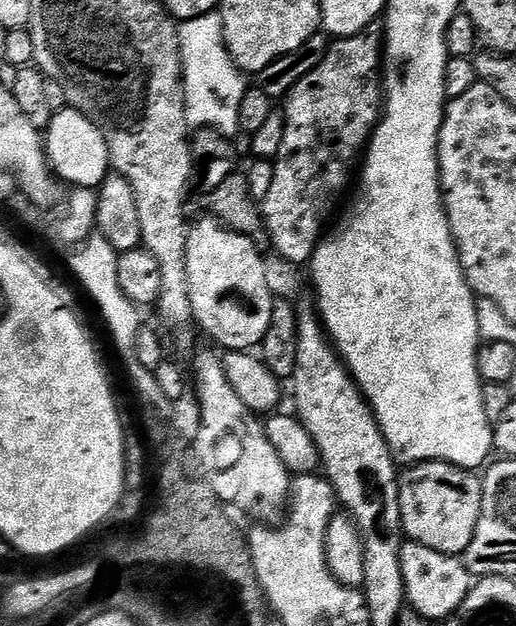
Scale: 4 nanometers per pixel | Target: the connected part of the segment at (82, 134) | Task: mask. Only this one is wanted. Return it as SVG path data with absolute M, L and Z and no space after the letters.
M67 108L55 113L50 127L44 131L44 145L46 160L50 163L51 171L63 183L71 182L71 187L101 187L106 175L111 173L110 149L100 128L92 118L86 118L78 110Z

